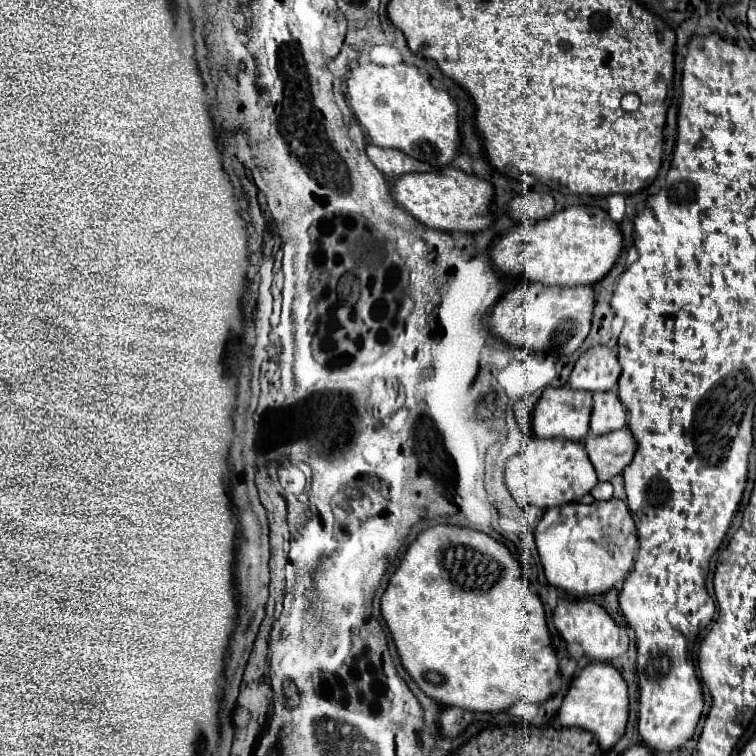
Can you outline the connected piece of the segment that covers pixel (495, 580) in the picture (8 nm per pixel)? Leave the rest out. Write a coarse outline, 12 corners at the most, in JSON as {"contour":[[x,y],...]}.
{"contour":[[423,530],[381,598],[441,706],[545,702],[539,596],[483,532]]}

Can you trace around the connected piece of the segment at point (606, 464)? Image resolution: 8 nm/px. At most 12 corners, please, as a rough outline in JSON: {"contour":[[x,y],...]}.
{"contour":[[623,428],[587,436],[585,448],[599,482],[621,474],[635,440]]}

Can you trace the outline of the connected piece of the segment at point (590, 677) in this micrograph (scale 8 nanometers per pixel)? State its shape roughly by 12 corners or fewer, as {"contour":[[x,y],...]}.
{"contour":[[587,664],[555,716],[609,750],[629,716],[627,684],[611,664]]}

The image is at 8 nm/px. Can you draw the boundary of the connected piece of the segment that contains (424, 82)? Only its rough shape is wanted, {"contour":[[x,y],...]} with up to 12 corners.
{"contour":[[359,64],[347,104],[371,144],[447,166],[457,104],[417,66]]}

